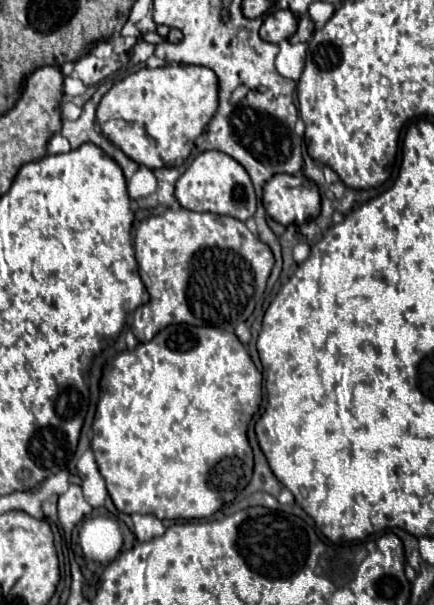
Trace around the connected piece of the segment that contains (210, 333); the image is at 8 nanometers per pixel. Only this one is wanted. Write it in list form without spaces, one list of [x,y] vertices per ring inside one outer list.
[[[171,324],[161,330],[151,342],[139,344],[135,350],[121,352],[113,358],[111,364],[103,368],[101,376],[101,396],[97,404],[97,414],[93,422],[93,440],[91,448],[95,460],[99,464],[99,472],[107,482],[107,490],[111,492],[111,500],[117,510],[125,514],[153,514],[159,520],[175,520],[175,518],[207,518],[217,512],[223,504],[231,502],[251,480],[253,474],[253,450],[247,440],[247,428],[253,414],[259,410],[261,404],[261,372],[255,368],[251,356],[247,354],[245,346],[233,332],[211,328],[211,326],[189,326],[189,324]]]

